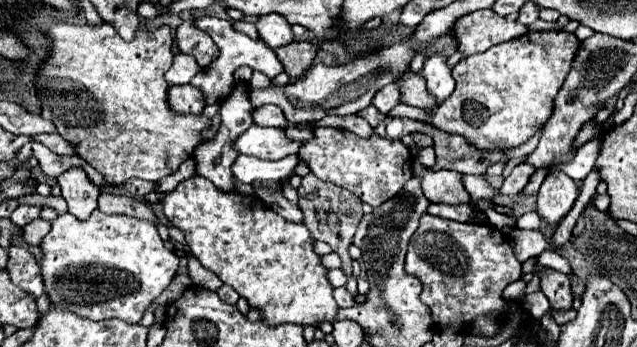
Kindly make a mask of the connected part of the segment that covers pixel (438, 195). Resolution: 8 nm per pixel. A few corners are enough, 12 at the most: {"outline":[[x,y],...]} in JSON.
{"outline":[[456,171],[422,173],[422,191],[430,201],[468,203],[470,195]]}

